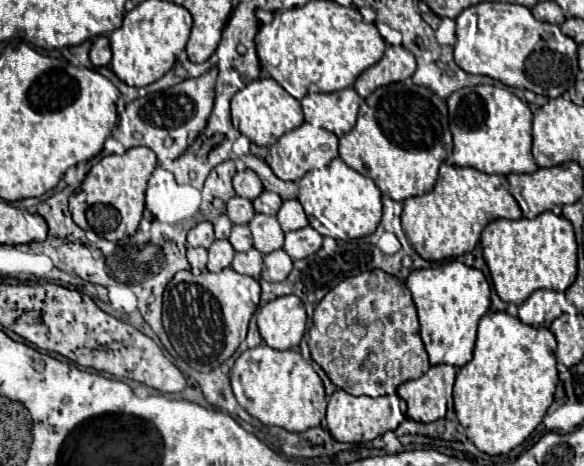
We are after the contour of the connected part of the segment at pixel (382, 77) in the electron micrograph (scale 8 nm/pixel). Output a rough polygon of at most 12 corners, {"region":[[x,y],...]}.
{"region":[[403,46],[383,58],[353,84],[361,98],[375,88],[413,76],[417,64]]}

